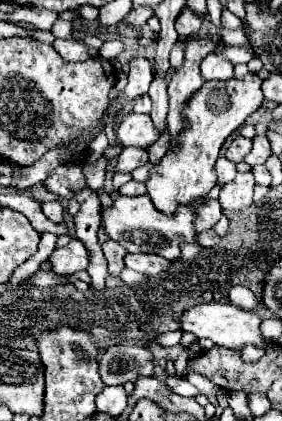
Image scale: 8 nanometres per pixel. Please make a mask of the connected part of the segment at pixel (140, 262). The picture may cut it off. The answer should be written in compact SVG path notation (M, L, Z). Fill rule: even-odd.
M128 253L124 257L124 265L128 269L134 269L142 275L158 275L164 269L168 269L170 261L166 261L160 255L148 255L148 253Z

